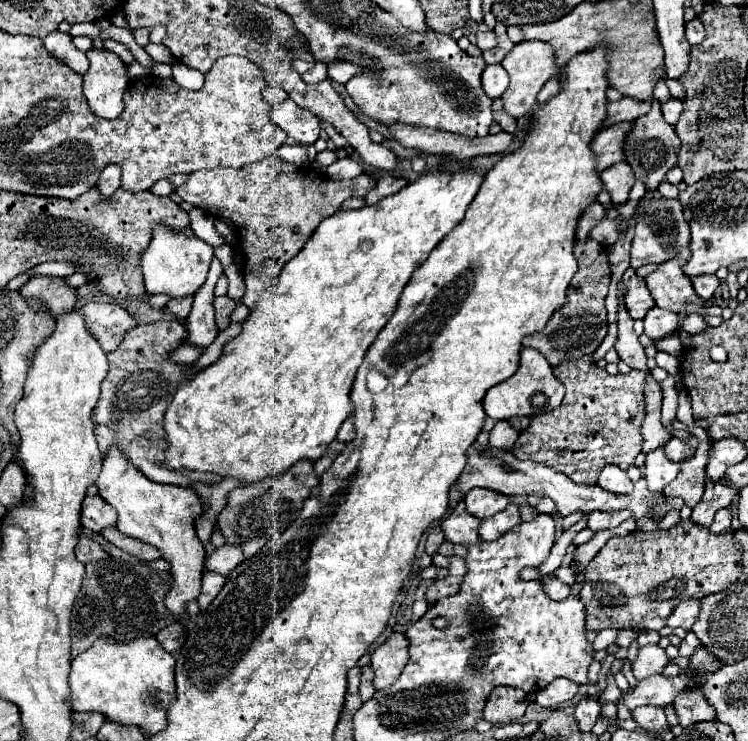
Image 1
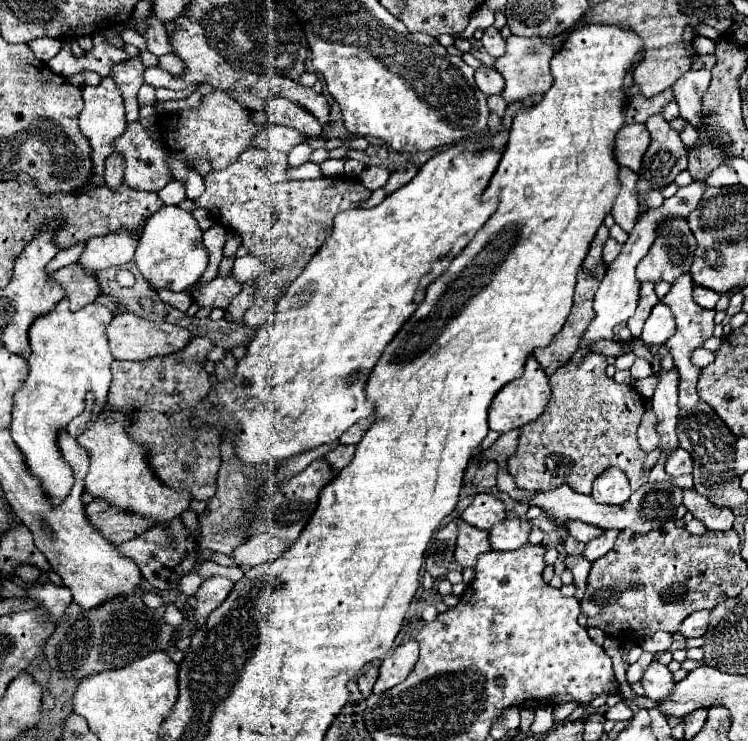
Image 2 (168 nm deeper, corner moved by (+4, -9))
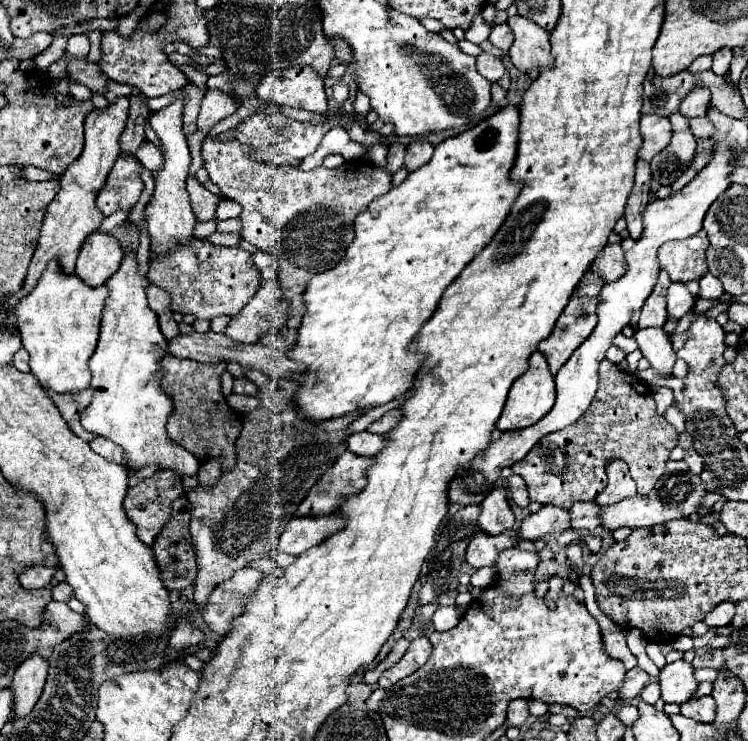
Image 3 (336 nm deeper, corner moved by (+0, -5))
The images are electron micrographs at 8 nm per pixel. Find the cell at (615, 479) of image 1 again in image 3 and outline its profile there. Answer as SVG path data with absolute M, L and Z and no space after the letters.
M615 459L613 463L609 463L607 477L609 477L609 481L607 481L605 491L601 495L597 495L597 499L595 499L597 505L611 505L621 499L629 499L629 497L637 495L637 485L635 485L633 477L629 475L629 469L623 461Z

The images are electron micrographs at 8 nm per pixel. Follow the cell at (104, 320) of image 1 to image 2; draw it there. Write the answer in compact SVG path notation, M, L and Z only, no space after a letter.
M133 313L115 315L111 325L107 327L107 335L109 335L109 345L111 345L113 357L129 359L129 361L143 361L143 359L151 359L151 357L169 355L173 351L179 351L181 347L185 347L185 343L189 343L189 339L193 339L193 335L183 327L169 325L169 323L151 323Z

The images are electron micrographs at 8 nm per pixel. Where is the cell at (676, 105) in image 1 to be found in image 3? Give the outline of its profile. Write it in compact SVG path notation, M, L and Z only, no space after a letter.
M691 117L689 119L689 125L691 125L691 133L697 139L703 139L703 137L713 135L713 125L709 125L709 119L705 119L705 117Z

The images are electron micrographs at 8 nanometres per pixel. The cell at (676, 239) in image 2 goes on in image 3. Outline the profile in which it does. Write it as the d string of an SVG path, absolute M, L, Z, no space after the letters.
M701 229L689 239L677 239L665 243L659 253L659 267L669 273L671 281L691 281L691 279L701 279L707 273L707 263L705 263L705 249L709 241L705 231Z

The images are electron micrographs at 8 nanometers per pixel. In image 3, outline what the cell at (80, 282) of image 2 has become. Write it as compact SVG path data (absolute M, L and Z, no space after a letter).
M91 233L77 257L77 275L89 287L101 287L119 269L123 259L121 245L113 235Z

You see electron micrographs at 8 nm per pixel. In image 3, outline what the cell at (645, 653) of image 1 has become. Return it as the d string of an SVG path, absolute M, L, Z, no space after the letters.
M683 659L667 663L659 673L659 687L661 687L661 699L665 703L679 703L679 705L685 703L697 689L691 663L685 663Z

